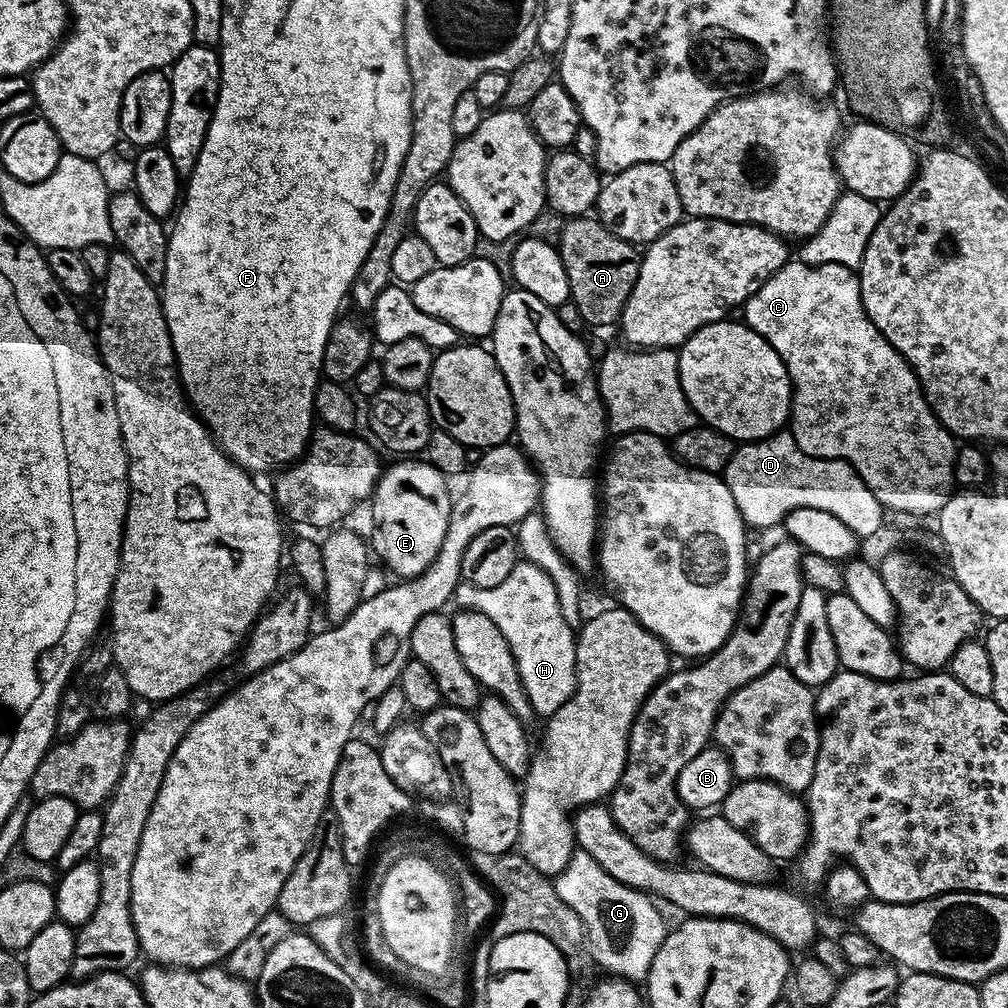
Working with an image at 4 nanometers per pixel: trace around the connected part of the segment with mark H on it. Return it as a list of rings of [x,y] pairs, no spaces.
[[[521,559],[510,570],[506,582],[498,586],[476,588],[461,583],[456,590],[455,603],[461,609],[481,612],[502,630],[502,638],[510,642],[522,686],[530,698],[533,713],[547,718],[559,710],[576,692],[577,633],[562,618],[554,582],[537,564]]]

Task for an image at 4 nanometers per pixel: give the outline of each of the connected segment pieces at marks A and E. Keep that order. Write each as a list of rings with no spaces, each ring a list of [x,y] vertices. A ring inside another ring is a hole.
[[[592,216],[567,219],[558,247],[571,286],[570,299],[581,311],[585,325],[590,328],[613,327],[619,321],[638,278],[639,249],[606,230],[604,224]]]
[[[400,458],[397,464],[392,464],[380,473],[380,480],[370,497],[372,504],[372,536],[370,548],[380,555],[379,563],[393,577],[411,578],[422,574],[434,562],[434,554],[438,554],[438,546],[442,546],[442,538],[446,538],[446,526],[450,522],[450,510],[454,499],[453,493],[448,493],[449,481],[444,473],[424,458]]]

